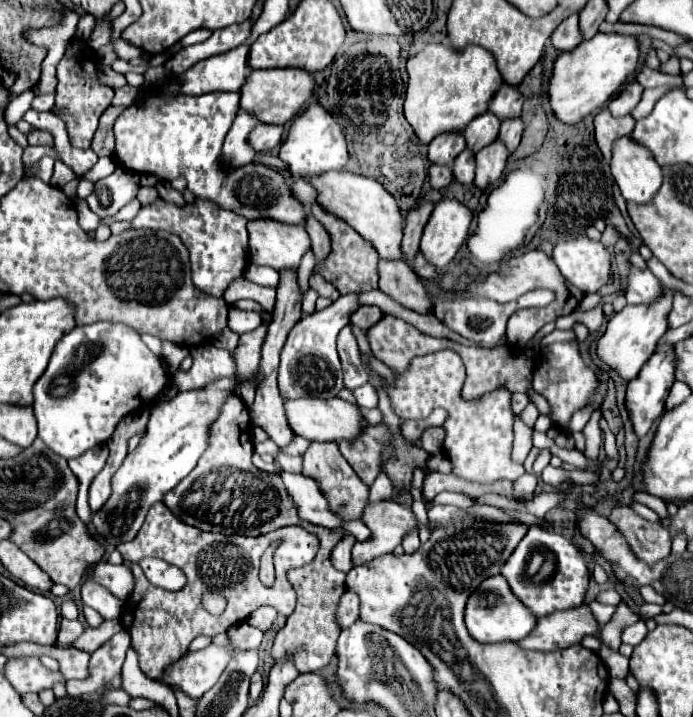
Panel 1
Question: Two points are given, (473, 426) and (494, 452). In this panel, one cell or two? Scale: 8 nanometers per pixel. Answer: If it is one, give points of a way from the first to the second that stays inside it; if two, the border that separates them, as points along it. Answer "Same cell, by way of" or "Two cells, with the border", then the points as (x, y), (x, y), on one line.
Same cell, by way of (484, 439)

